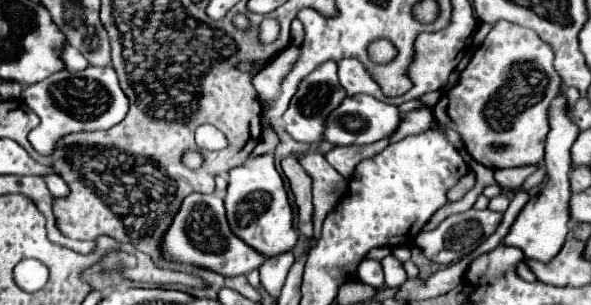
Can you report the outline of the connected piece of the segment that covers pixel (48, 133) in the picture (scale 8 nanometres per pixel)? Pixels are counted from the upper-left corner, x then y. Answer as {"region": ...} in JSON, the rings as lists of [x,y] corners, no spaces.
{"region":[[[87,66],[79,72],[61,70],[57,74],[51,74],[47,80],[29,84],[21,92],[21,100],[39,116],[43,124],[43,132],[33,132],[29,136],[29,142],[39,154],[51,154],[55,142],[69,134],[79,130],[107,130],[121,122],[127,114],[127,96],[121,92],[117,74],[111,66]]]}

